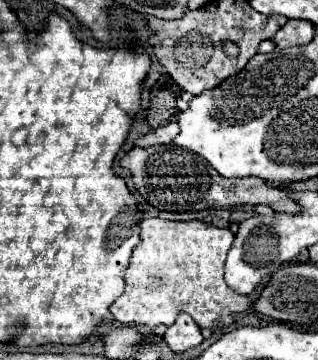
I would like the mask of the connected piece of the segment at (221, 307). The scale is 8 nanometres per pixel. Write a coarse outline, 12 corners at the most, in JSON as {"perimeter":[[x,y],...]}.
{"perimeter":[[142,219],[118,323],[200,327],[250,309],[224,283],[230,229]]}

